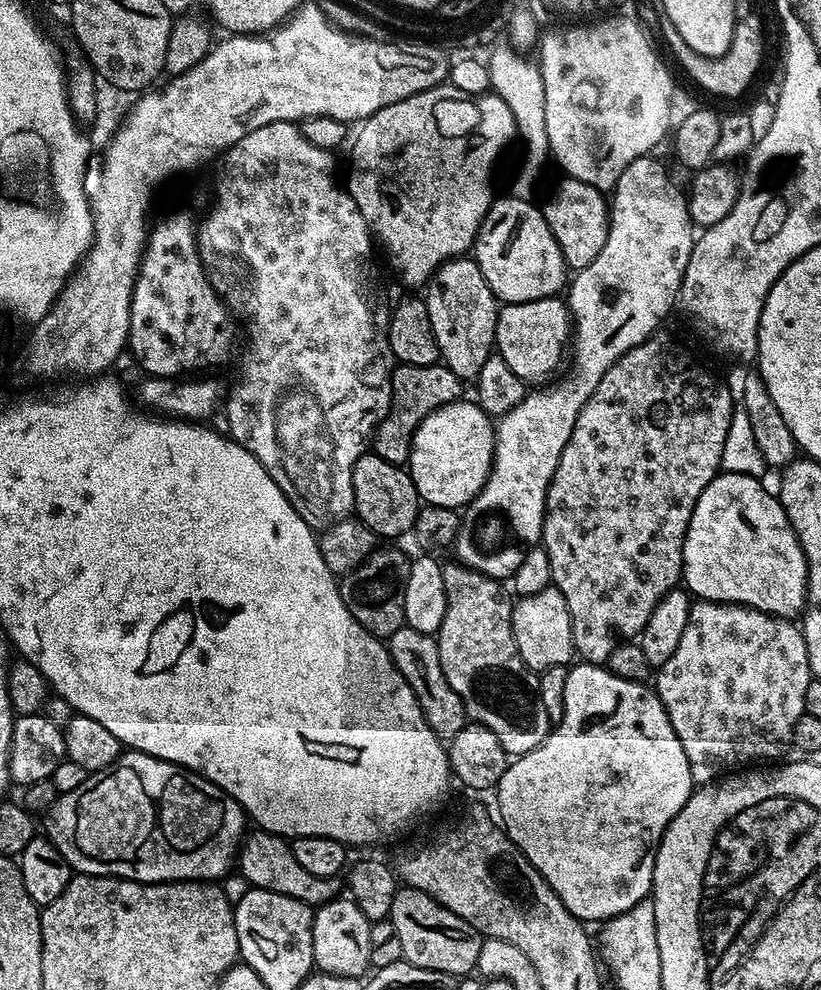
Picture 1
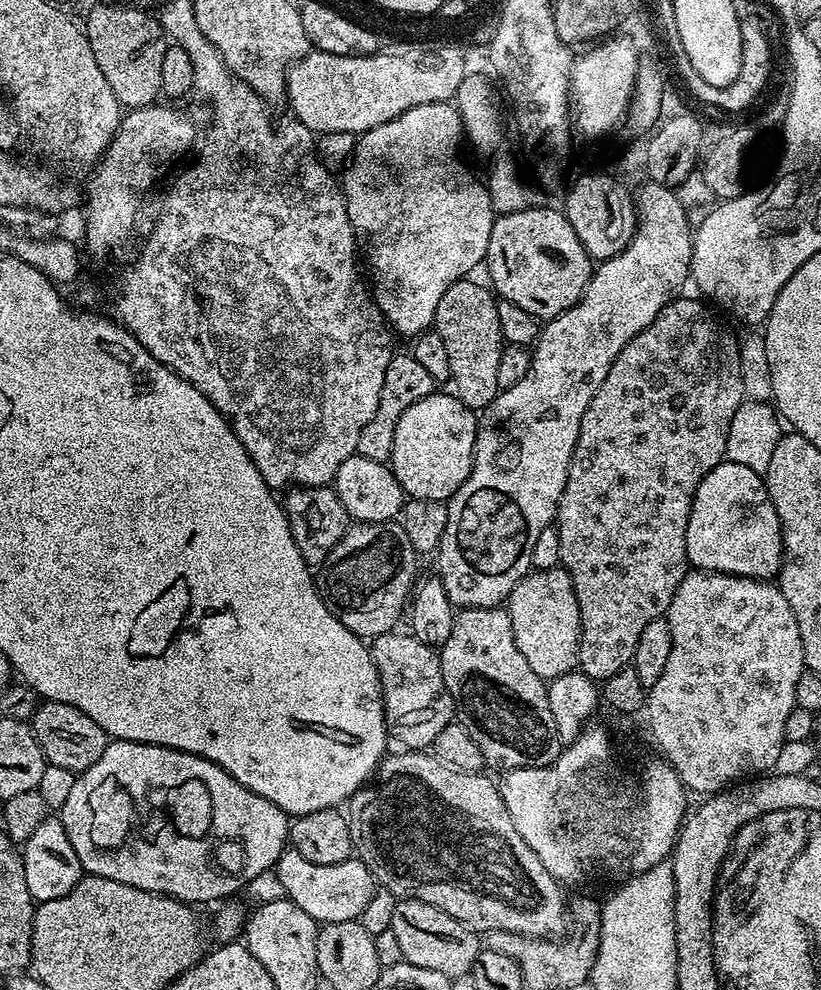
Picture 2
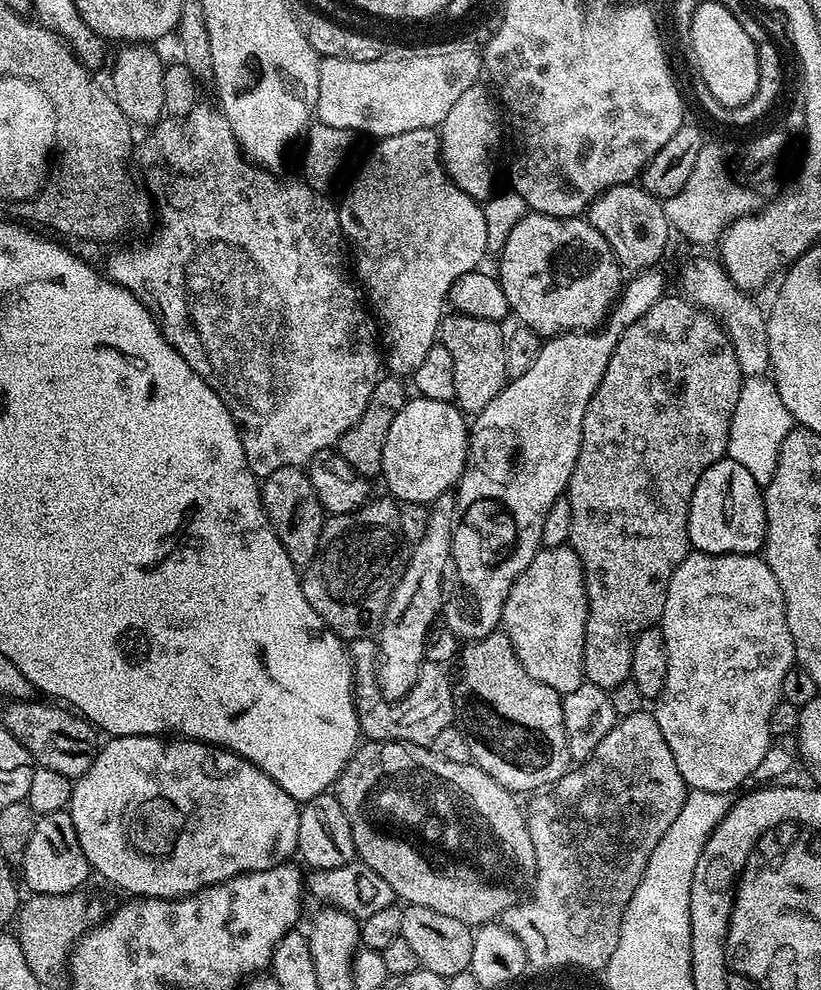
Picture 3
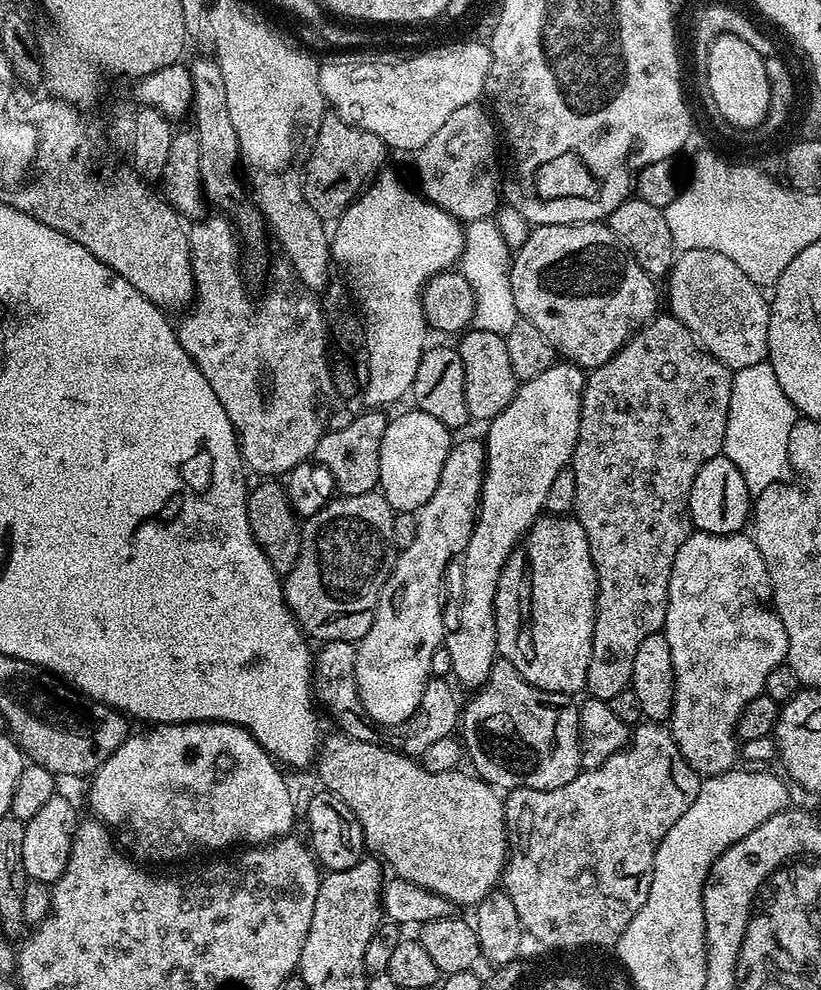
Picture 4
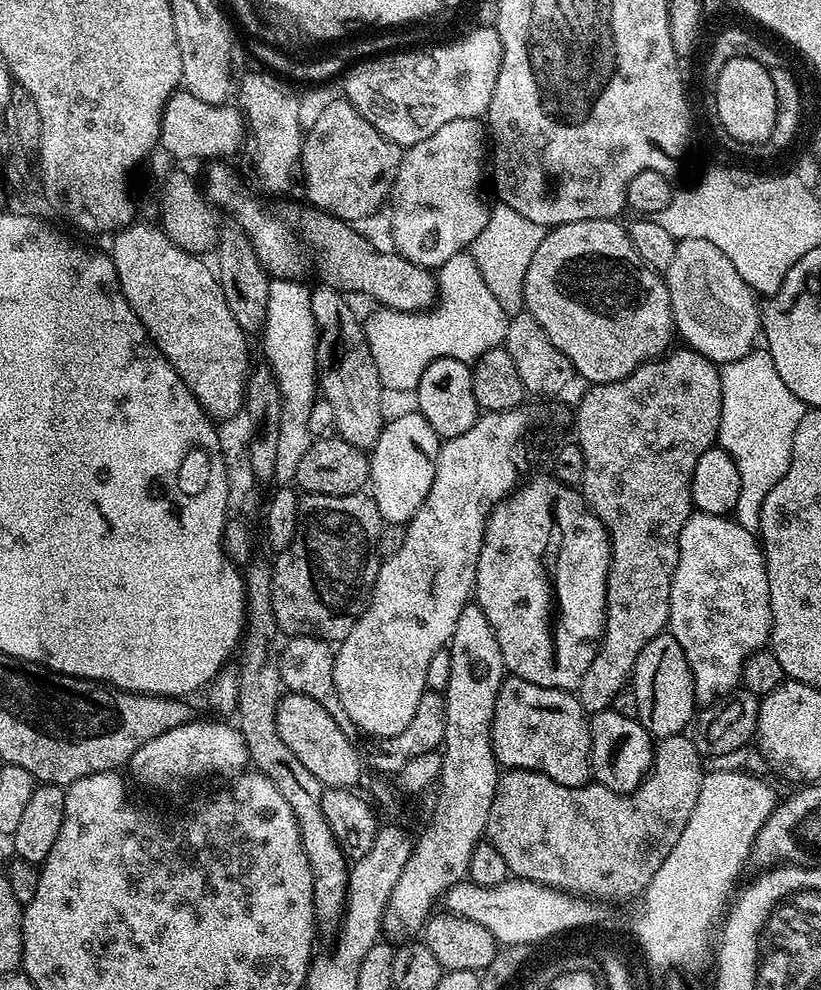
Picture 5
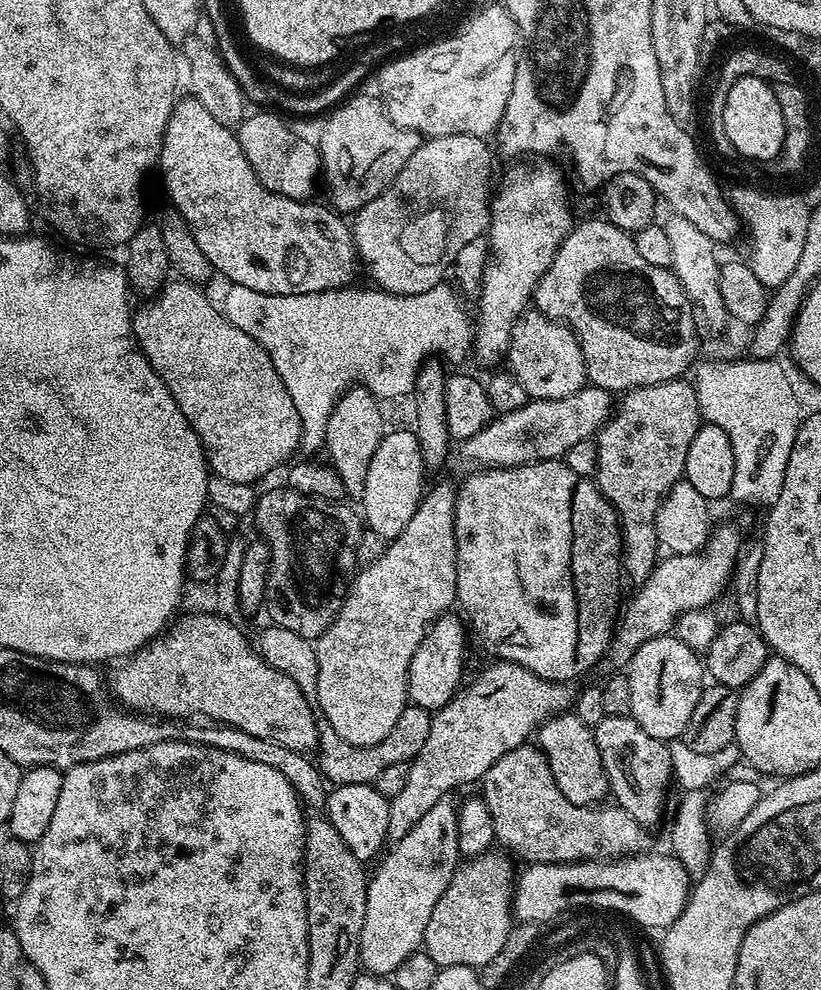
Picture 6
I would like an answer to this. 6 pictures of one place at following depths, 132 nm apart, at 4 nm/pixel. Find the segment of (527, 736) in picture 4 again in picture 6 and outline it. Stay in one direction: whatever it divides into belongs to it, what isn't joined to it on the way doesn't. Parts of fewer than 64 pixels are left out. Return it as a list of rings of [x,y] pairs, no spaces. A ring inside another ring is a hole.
[[[569,710],[559,716],[553,716],[545,724],[541,724],[538,729],[539,736],[538,747],[548,759],[548,765],[554,774],[554,782],[558,782],[558,790],[562,790],[562,794],[566,794],[566,798],[570,798],[574,806],[592,806],[609,799],[608,775],[602,766],[602,754],[598,750],[596,733],[590,725],[582,722],[582,718],[576,716],[575,711]]]

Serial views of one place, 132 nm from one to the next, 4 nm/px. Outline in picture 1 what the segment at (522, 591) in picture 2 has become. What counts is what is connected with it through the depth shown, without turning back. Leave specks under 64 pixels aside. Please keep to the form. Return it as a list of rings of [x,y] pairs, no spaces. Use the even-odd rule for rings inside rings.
[[[555,586],[538,590],[538,594],[521,596],[512,606],[512,633],[518,654],[527,668],[543,670],[550,666],[568,666],[576,656],[572,637],[570,606]]]

